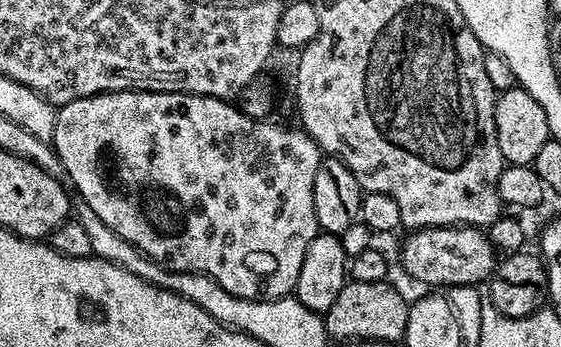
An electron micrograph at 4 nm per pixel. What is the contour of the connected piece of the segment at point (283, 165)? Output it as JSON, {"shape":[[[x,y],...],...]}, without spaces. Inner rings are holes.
{"shape":[[[110,91],[104,95],[94,95],[93,97],[81,97],[77,101],[69,101],[65,106],[58,108],[55,112],[55,128],[53,137],[49,140],[52,147],[55,148],[57,157],[61,165],[65,165],[65,176],[71,179],[70,186],[79,190],[81,198],[87,202],[86,210],[92,215],[101,217],[117,237],[129,241],[141,253],[148,255],[155,263],[160,263],[162,267],[168,267],[170,271],[192,271],[198,275],[208,275],[211,279],[221,285],[229,293],[233,293],[239,299],[281,299],[290,296],[297,285],[297,273],[301,273],[301,261],[305,261],[305,249],[309,249],[309,241],[313,241],[315,235],[320,234],[321,228],[315,210],[313,209],[313,177],[317,177],[317,165],[321,158],[321,152],[318,145],[309,137],[306,131],[295,127],[282,127],[279,123],[271,123],[267,119],[251,119],[234,102],[225,99],[214,99],[212,95],[182,95],[179,91]]]}

